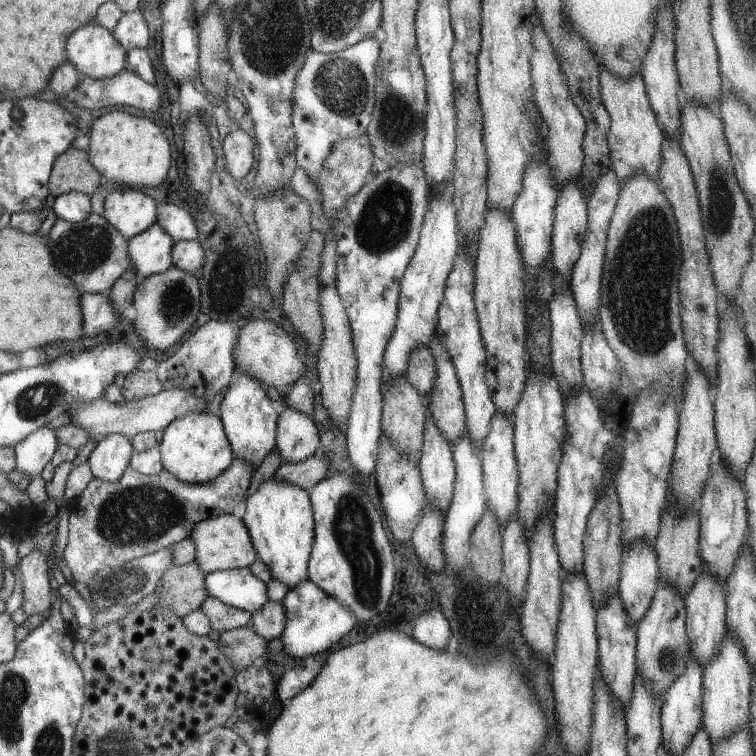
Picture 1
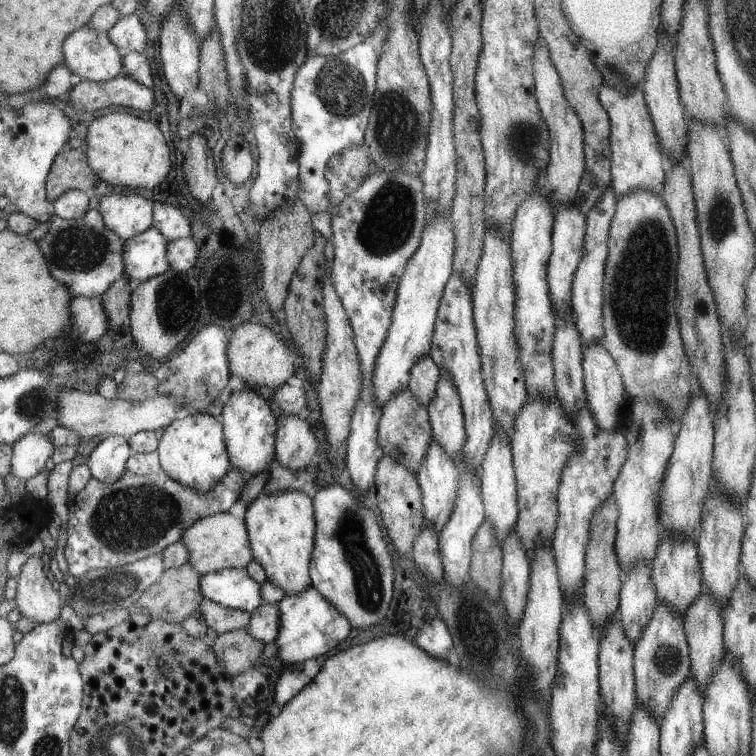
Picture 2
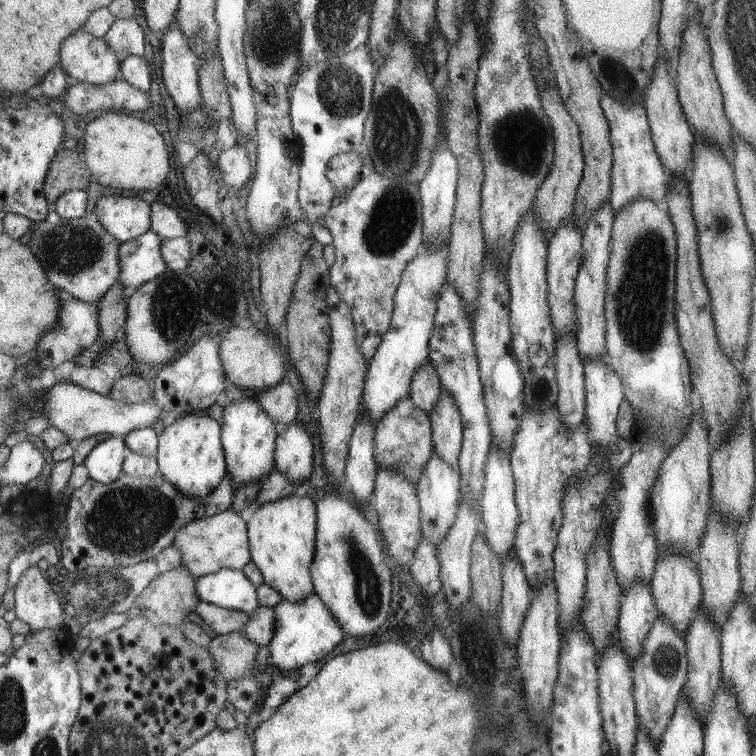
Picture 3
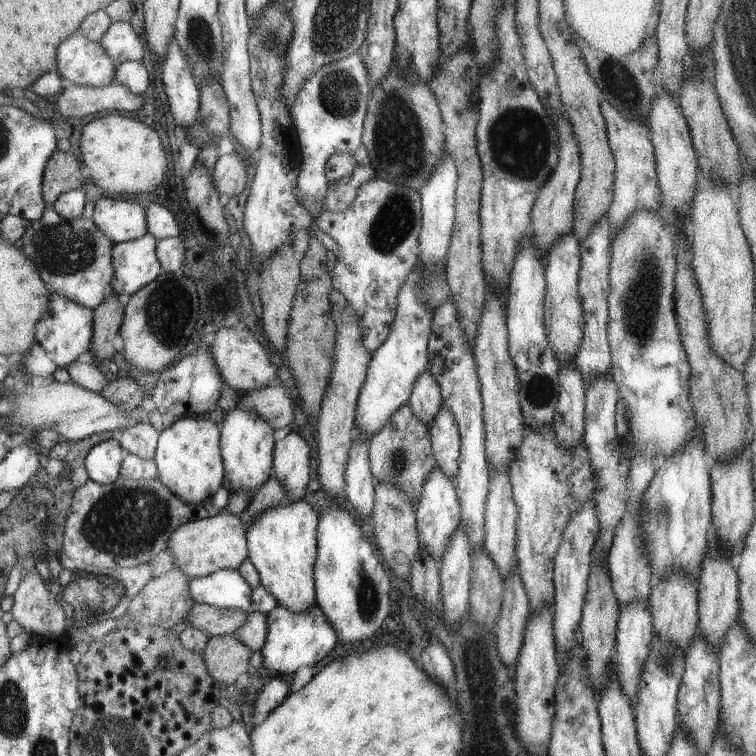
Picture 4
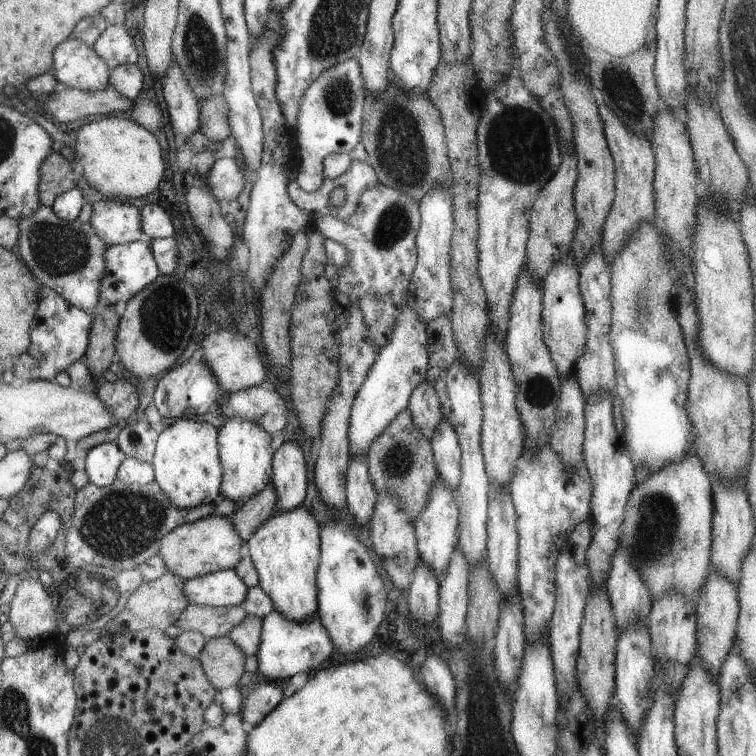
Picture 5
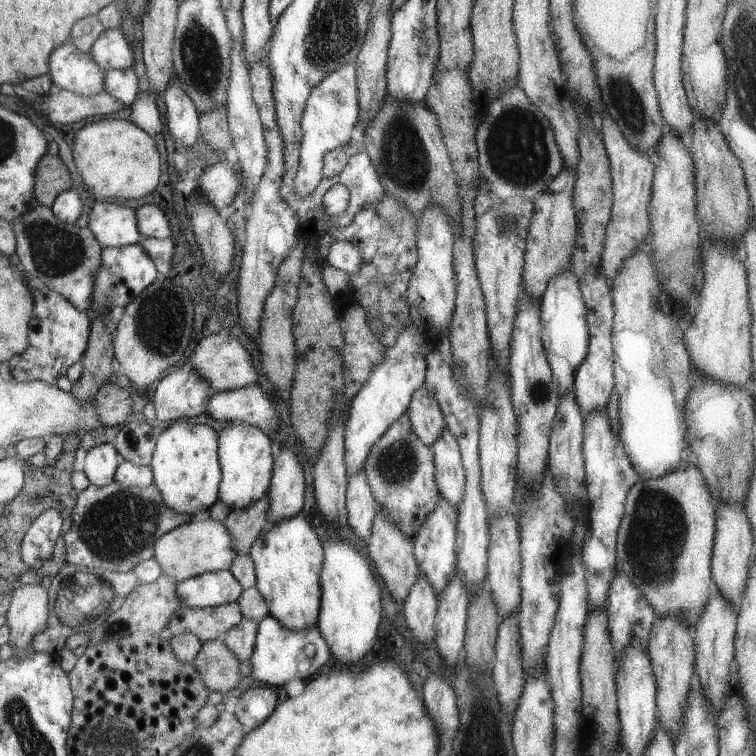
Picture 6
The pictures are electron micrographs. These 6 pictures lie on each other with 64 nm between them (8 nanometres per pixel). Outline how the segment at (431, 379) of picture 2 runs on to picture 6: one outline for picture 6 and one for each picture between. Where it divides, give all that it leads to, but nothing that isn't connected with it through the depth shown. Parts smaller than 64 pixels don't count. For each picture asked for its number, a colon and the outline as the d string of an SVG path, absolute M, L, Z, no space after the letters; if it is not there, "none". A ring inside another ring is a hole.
3: M427 362L423 364L413 380L411 380L411 394L409 398L413 400L413 404L423 410L423 412L431 412L433 406L439 402L439 396L441 396L441 382L439 382L439 376L435 372L435 368Z
4: M425 370L415 382L411 398L409 398L409 406L423 424L429 426L435 420L441 408L441 392L439 392L435 376L429 370Z
5: M423 380L413 390L407 410L411 412L413 424L419 428L419 432L423 432L427 440L431 440L435 434L435 428L443 420L443 412L441 412L441 400L437 398L437 392L427 380Z
6: M425 386L419 388L419 392L415 392L415 396L411 396L411 406L409 406L407 414L411 418L413 434L417 434L419 440L427 446L431 446L435 442L435 438L439 438L441 428L445 428L443 414L441 414L435 398L427 392Z

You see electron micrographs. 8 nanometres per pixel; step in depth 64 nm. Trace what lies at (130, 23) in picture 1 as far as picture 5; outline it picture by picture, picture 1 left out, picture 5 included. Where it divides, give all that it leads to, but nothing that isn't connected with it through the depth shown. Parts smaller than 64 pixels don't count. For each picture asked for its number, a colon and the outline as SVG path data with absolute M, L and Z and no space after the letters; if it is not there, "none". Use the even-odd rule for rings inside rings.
2: M135 14L119 18L115 22L115 26L107 30L107 36L119 48L121 56L127 56L131 52L141 54L145 50L145 44L147 44L145 26L139 22L139 18Z
3: M133 18L131 20L115 20L111 24L111 28L107 30L107 34L103 36L103 40L117 54L119 62L123 62L129 56L137 56L137 58L143 56L145 32L147 32L145 26L141 26Z
4: M117 22L107 28L99 44L103 50L111 56L113 64L119 66L123 62L141 62L143 60L143 46L141 46L141 36L131 30L131 24L127 22Z
5: M111 24L93 44L93 50L107 62L107 66L119 68L119 66L135 66L139 60L135 40L125 32L123 26Z

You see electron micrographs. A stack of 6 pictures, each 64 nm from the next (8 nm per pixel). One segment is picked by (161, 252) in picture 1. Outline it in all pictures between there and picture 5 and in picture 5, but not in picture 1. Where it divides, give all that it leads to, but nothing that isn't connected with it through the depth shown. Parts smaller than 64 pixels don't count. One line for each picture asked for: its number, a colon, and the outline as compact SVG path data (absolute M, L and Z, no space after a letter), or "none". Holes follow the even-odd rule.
2: M149 228L127 240L123 246L125 278L145 282L167 272L171 268L167 262L167 246L169 240L157 228Z
3: M151 230L143 236L137 236L135 240L123 242L119 246L121 272L117 284L121 284L123 288L139 288L149 280L161 276L167 270L167 264L161 256L161 244L163 238Z
4: M145 234L139 240L113 244L111 258L115 276L109 284L109 292L113 292L115 296L133 296L161 274L161 264L157 258L157 238L151 234Z
5: M145 238L139 242L107 248L105 260L107 260L107 274L103 276L103 282L101 282L99 302L105 302L109 306L115 306L119 300L129 302L135 294L139 294L143 288L147 288L153 280L159 278L157 268L155 268L157 260L151 252L151 244Z

